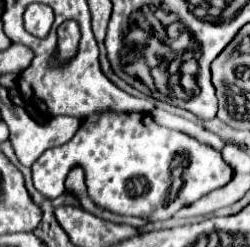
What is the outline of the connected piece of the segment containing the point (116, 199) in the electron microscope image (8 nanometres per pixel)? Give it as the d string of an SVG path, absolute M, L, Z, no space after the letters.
M102 113L86 119L68 143L46 151L32 165L34 187L40 193L42 159L46 155L48 161L56 161L62 167L50 167L50 179L54 179L58 171L66 175L68 169L78 163L86 173L88 197L100 209L116 215L142 217L150 223L170 219L178 209L224 187L234 173L216 149L198 143L186 133L156 125L148 113Z

